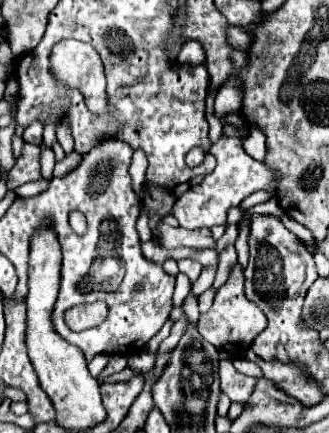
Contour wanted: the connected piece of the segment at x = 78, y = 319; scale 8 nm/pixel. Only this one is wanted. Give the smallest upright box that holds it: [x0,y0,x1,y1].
[64,300,108,331]

